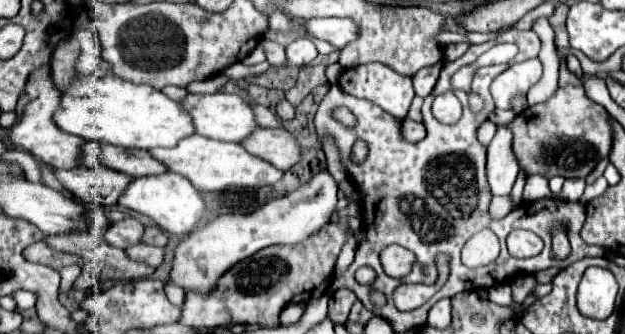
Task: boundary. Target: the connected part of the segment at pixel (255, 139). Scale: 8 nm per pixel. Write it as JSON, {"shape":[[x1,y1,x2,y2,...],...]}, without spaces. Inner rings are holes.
{"shape":[[258,126,252,132,252,136,248,136,242,142,242,146,250,154,268,160,270,164,274,164,282,172,296,166,302,158,296,136,290,134,284,126,282,128,272,128,272,130]]}

